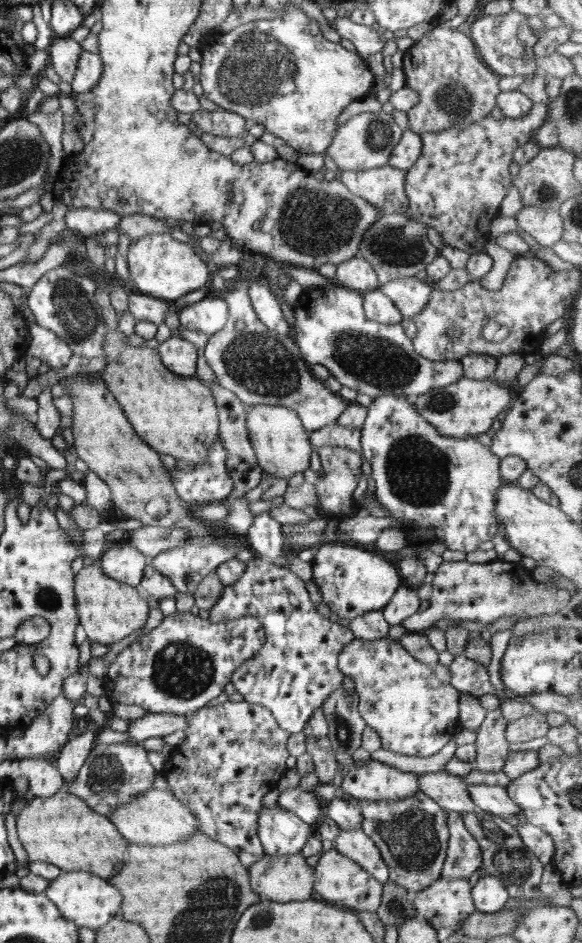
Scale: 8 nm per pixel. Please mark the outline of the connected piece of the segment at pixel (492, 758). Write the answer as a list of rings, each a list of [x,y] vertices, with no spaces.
[[[500,708],[487,712],[480,728],[478,728],[478,743],[474,768],[482,772],[502,771],[509,755],[509,743],[505,742],[508,722]]]

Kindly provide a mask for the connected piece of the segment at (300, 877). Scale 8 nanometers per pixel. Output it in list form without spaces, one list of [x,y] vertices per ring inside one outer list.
[[[302,853],[286,856],[264,854],[258,862],[250,864],[248,872],[250,873],[252,891],[264,896],[264,898],[268,898],[268,900],[292,903],[316,898],[314,867],[306,863],[306,857]]]

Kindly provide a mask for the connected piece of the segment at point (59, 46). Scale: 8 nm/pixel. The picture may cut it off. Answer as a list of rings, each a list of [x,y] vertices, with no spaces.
[[[62,36],[50,45],[48,64],[54,67],[62,82],[71,83],[74,79],[82,49],[82,44],[70,36]]]

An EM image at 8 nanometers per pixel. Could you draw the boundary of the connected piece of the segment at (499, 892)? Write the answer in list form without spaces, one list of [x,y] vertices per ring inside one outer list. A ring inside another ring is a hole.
[[[482,873],[477,883],[471,887],[471,896],[475,911],[496,914],[502,911],[510,898],[501,879],[485,873]]]

